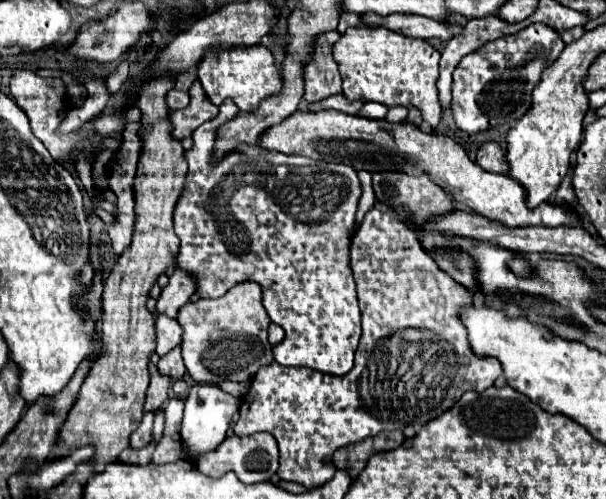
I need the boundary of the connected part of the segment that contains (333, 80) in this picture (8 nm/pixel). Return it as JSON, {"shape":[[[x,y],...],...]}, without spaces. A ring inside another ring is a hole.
{"shape":[[[337,30],[319,34],[313,44],[313,54],[309,54],[309,60],[303,64],[303,80],[305,80],[303,98],[309,104],[315,104],[341,92],[339,68],[331,56],[331,46],[337,38],[341,38]]]}

